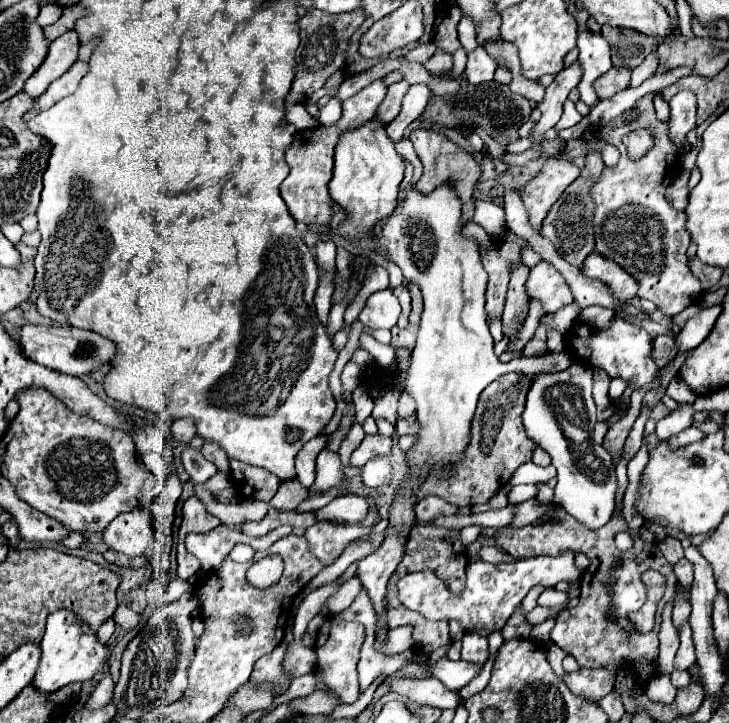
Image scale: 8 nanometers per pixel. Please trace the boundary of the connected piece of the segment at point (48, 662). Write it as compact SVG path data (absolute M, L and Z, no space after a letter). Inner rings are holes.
M54 611L48 617L48 625L46 625L44 639L40 643L40 651L42 651L40 665L32 681L32 687L48 695L74 681L88 681L96 671L100 671L100 667L104 667L108 647L98 643L96 633L88 631L88 627L84 627L84 623L80 623L76 615L72 615L72 611Z

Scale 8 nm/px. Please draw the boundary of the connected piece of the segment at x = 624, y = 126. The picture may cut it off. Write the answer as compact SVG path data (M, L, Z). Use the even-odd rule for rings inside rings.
M652 93L644 95L632 109L600 127L600 139L618 147L620 161L614 167L604 167L590 189L592 201L596 205L592 227L596 253L612 259L638 281L638 297L650 299L664 315L674 317L698 301L702 287L692 275L686 259L686 249L690 245L690 235L684 231L686 215L684 211L668 205L664 199L664 189L678 171L680 157L676 145L668 137L668 121L660 121L654 113L652 97ZM640 127L654 129L656 145L642 159L630 161L626 147L622 145L622 135Z

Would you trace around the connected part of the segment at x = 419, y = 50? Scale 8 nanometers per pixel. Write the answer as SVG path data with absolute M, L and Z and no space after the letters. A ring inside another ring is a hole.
M424 43L424 45L420 45L420 47L416 47L416 49L412 49L404 59L408 59L408 61L414 61L414 63L424 63L424 61L428 61L430 57L432 57L432 53L434 53L434 47L432 47L432 43Z

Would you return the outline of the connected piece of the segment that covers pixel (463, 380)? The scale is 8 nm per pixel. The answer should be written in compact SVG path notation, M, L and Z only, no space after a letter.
M405 163L405 175L399 193L406 192L406 199L398 203L392 217L386 219L386 225L382 229L382 235L376 237L364 237L356 245L362 251L374 251L376 247L388 251L388 259L394 261L406 281L416 281L424 295L424 313L422 323L416 339L416 347L412 351L412 363L406 377L406 391L416 401L416 419L420 423L420 431L416 433L416 443L408 451L410 467L414 471L424 471L428 465L428 473L434 471L438 477L448 477L454 463L460 463L464 457L464 451L470 443L470 423L476 411L476 403L480 393L498 377L508 372L524 374L554 373L564 371L572 365L572 359L566 353L550 353L548 357L514 357L508 363L500 363L492 349L492 335L486 323L486 311L484 311L484 291L488 283L488 275L480 263L478 243L470 237L462 235L460 227L460 199L456 199L456 193L450 185L440 185L430 195L420 195L416 191L412 180L412 166Z

